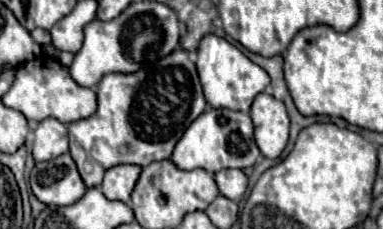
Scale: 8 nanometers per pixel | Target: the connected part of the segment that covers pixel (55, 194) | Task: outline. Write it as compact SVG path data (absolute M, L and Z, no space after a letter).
M69 153L51 161L35 163L29 185L33 195L51 207L73 205L87 189Z

